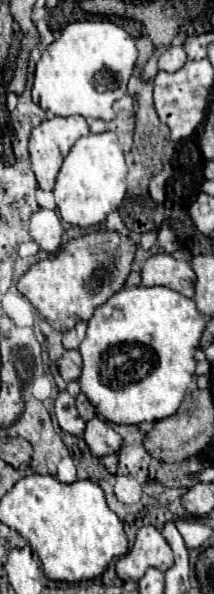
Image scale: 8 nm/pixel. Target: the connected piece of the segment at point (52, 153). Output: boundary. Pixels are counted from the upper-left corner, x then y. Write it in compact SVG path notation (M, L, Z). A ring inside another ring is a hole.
M81 115L51 117L51 119L45 119L39 127L33 129L31 139L29 139L29 155L31 155L31 169L35 173L39 189L43 189L43 191L53 189L55 177L57 177L59 169L61 169L61 163L63 163L65 155L69 153L73 143L83 135L89 135L89 127L87 127L85 117L81 117Z

